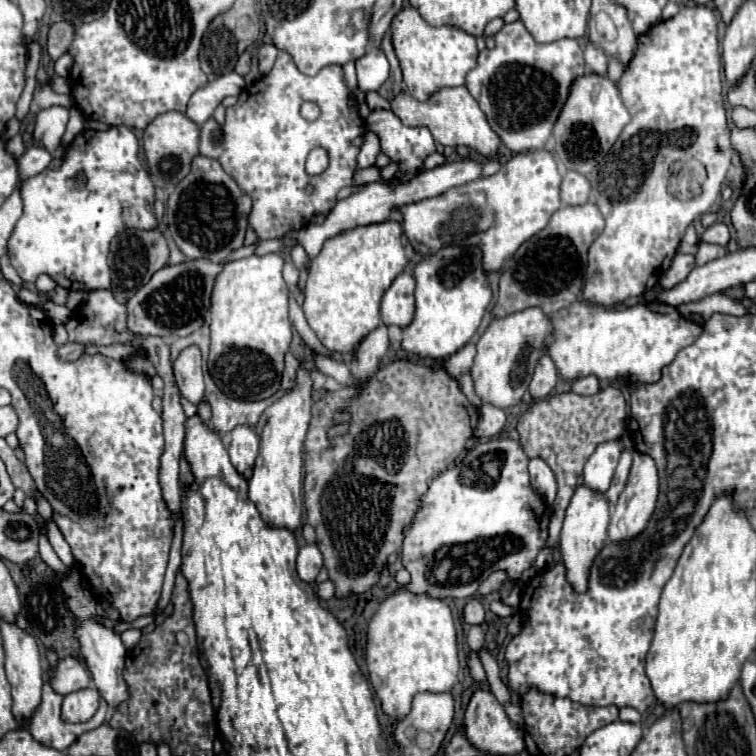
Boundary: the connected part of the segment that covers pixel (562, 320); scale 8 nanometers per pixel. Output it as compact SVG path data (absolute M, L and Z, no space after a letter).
M575 302L553 314L553 326L555 334L547 352L559 374L569 380L593 374L599 380L609 382L623 378L629 378L631 382L655 382L661 378L661 368L701 334L699 324L681 316L677 308L659 302L621 310Z

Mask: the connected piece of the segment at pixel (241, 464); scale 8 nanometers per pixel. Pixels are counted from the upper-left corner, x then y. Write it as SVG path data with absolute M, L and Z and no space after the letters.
M237 426L231 432L231 444L229 444L231 464L245 478L251 478L257 454L259 454L259 436L255 434L255 430L251 426Z

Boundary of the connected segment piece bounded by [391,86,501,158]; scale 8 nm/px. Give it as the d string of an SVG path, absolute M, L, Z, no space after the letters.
M455 86L455 88L441 88L433 92L425 102L415 100L407 92L401 92L393 98L391 110L401 118L403 124L407 126L427 126L435 138L435 142L443 146L469 146L471 150L477 150L479 154L491 158L497 154L497 148L501 144L499 136L491 130L487 124L485 114L481 112L477 100L469 94L465 86Z

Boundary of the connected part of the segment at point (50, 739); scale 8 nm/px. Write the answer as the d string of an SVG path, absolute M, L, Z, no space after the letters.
M45 674L43 700L41 700L41 706L37 708L35 716L31 718L29 732L31 732L33 740L37 740L39 744L45 744L47 748L57 748L59 752L65 752L83 732L97 728L105 722L107 702L101 698L99 710L95 712L95 716L89 722L85 722L85 724L65 724L59 718L61 700L63 700L63 696L53 692L53 688L47 682L47 674Z

